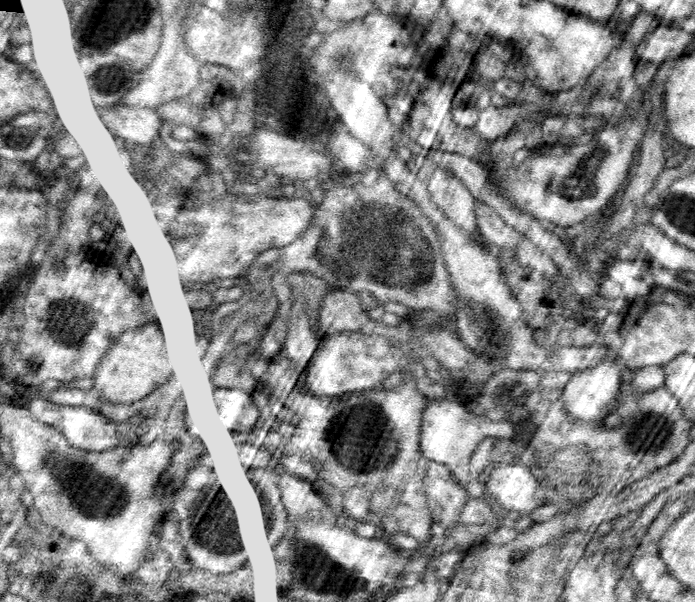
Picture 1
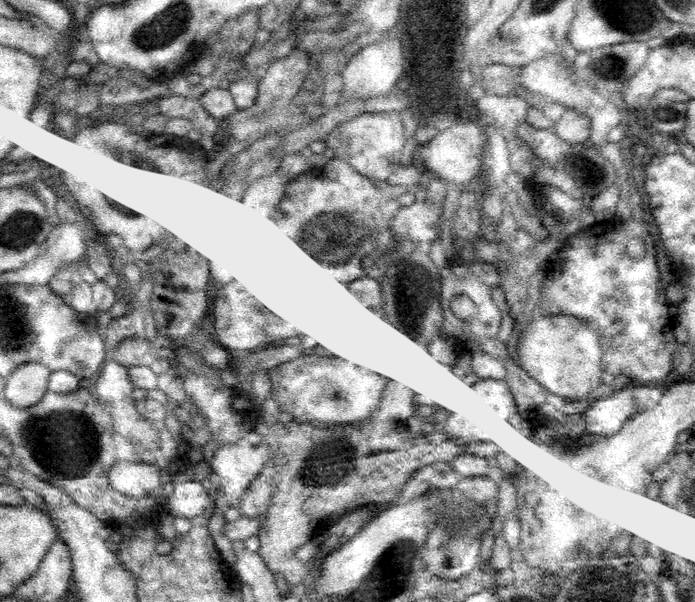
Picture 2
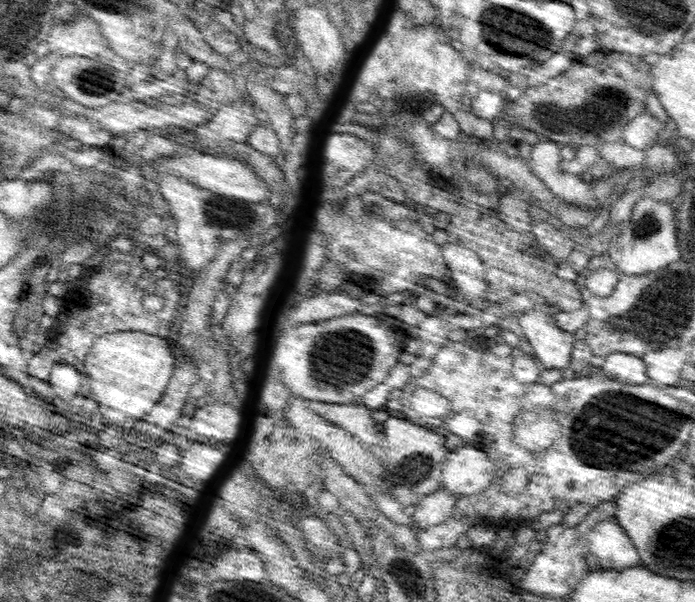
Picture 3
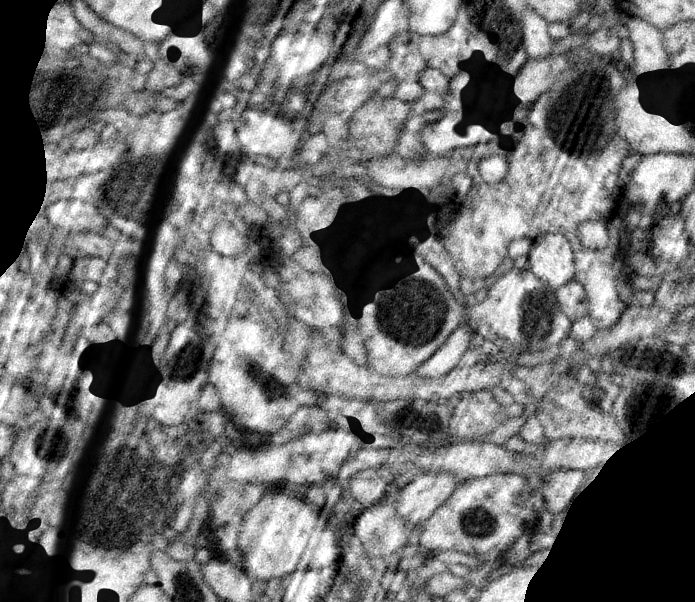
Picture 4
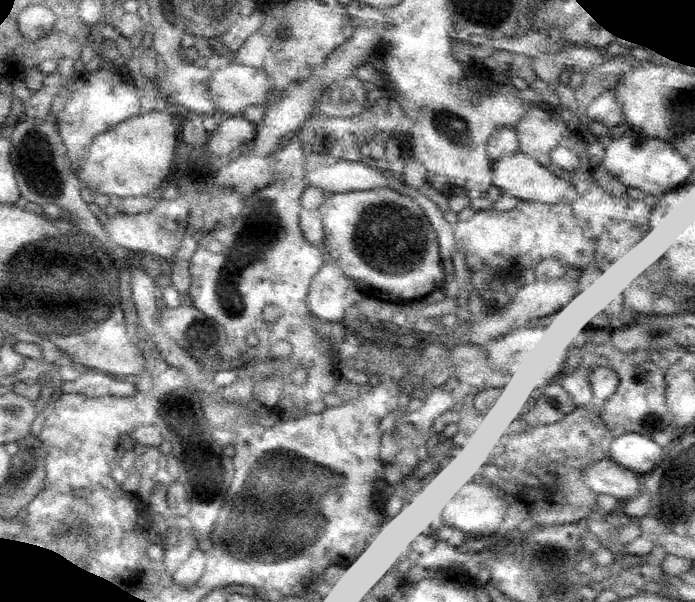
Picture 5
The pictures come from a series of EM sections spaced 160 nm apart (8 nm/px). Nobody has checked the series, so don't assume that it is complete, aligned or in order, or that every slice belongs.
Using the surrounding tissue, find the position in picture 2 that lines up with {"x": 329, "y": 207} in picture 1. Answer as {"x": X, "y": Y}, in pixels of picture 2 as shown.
{"x": 395, "y": 201}

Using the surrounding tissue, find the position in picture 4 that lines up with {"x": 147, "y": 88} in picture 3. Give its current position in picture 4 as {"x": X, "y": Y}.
{"x": 78, "y": 397}

